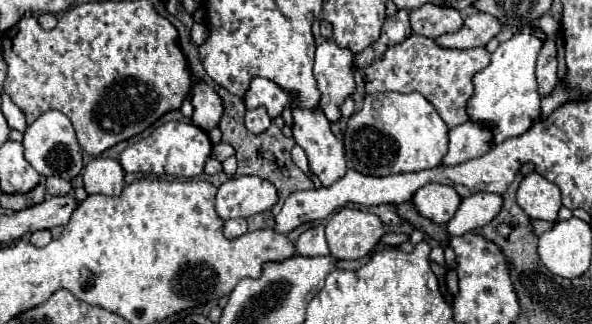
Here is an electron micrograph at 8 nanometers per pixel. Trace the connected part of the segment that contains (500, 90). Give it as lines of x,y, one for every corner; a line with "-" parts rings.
521,26
515,30
513,38
499,44
499,48
491,54
491,64
475,74
475,94
469,100
469,116
473,122
481,122
493,128
495,144
519,136
533,126
533,122
541,116
539,110
539,92
535,80
535,60
539,50
543,48
543,40
533,36
533,26

